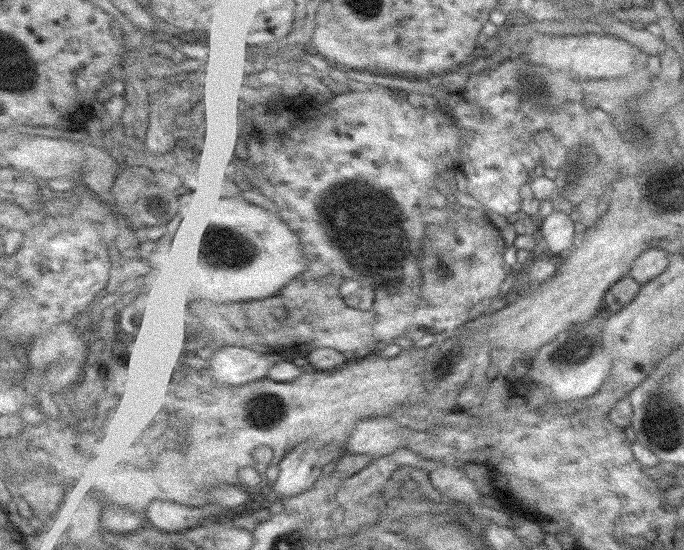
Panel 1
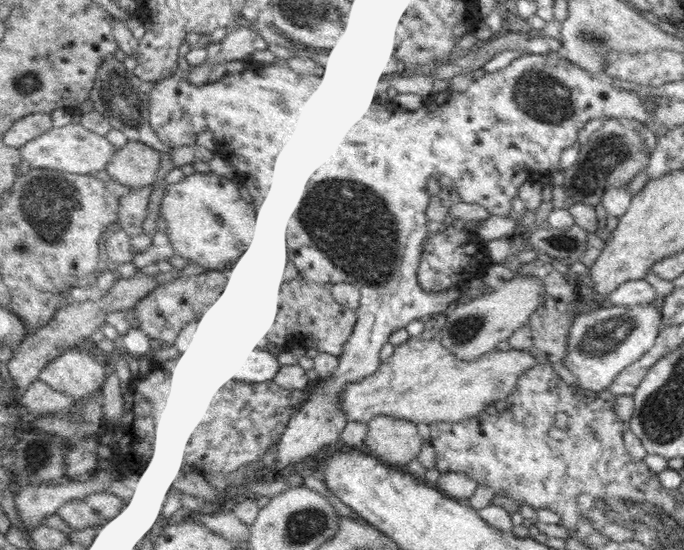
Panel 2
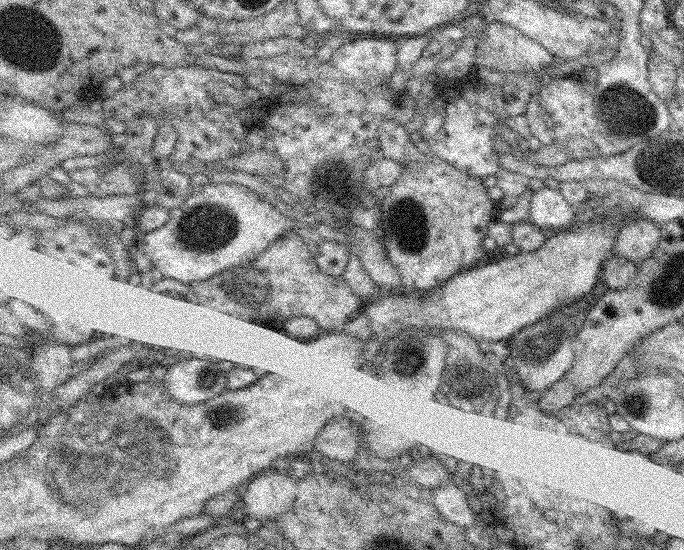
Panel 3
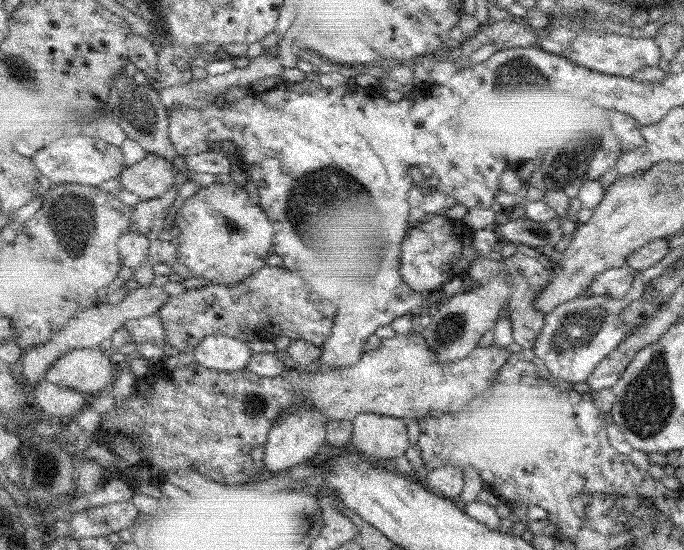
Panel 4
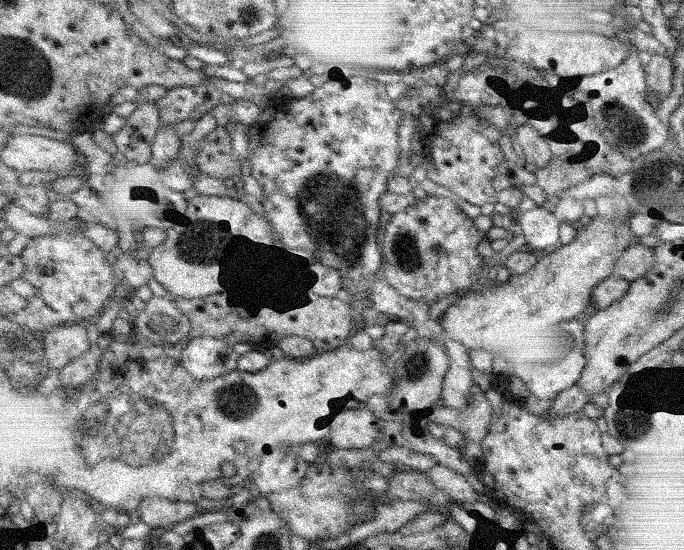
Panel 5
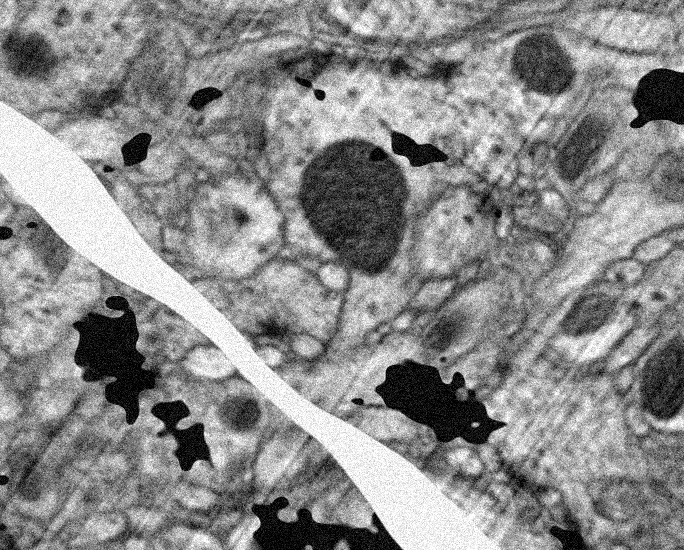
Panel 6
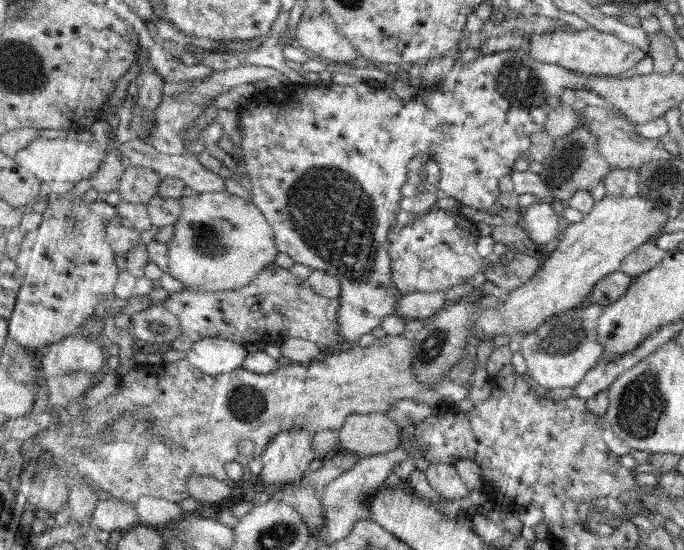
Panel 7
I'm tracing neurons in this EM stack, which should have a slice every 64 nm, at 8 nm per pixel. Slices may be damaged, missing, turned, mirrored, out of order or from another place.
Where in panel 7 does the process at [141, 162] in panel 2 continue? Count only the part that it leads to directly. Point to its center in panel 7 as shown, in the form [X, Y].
[140, 186]

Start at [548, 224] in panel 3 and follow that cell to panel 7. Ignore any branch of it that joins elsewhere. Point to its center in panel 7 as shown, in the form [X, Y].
[542, 219]

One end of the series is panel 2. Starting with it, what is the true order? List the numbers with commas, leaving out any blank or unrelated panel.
2, 4, 6, 7, 1, 5, 3

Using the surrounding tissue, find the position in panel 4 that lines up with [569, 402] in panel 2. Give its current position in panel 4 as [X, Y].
[554, 394]

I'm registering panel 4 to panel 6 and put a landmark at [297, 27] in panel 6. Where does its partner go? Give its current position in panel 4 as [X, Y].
[267, 58]

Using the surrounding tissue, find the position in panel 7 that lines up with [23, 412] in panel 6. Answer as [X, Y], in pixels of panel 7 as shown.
[32, 403]

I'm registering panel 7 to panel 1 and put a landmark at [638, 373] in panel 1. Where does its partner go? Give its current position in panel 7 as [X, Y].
[620, 366]

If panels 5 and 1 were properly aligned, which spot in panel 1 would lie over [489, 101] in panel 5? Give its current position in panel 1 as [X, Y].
[507, 108]

